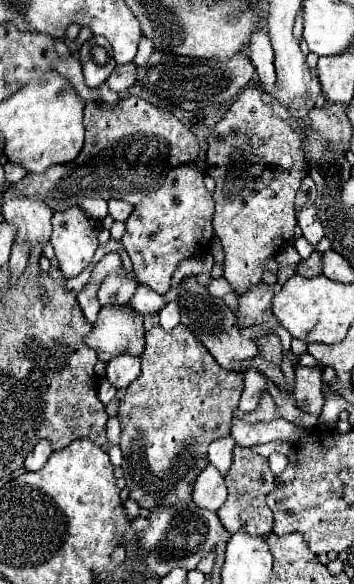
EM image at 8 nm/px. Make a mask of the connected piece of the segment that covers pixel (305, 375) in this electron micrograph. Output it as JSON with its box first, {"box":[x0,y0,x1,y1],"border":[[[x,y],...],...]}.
{"box":[294,365,324,415],"border":[[[300,365],[296,367],[294,399],[304,413],[320,415],[324,405],[324,393],[322,393],[322,371],[318,367],[300,367]]]}

